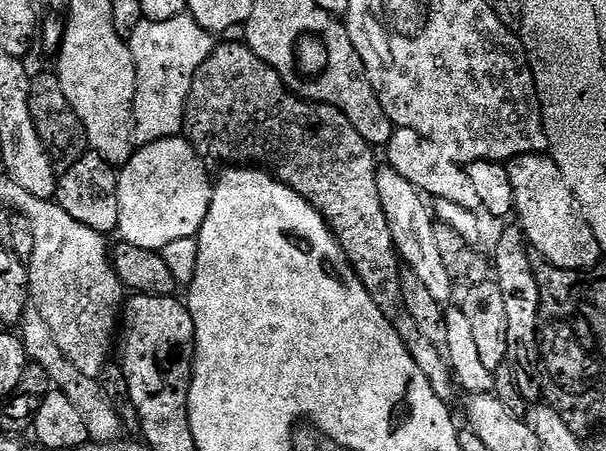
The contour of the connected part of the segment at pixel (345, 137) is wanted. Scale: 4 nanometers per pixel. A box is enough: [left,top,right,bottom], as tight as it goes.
[183,43,457,402]

